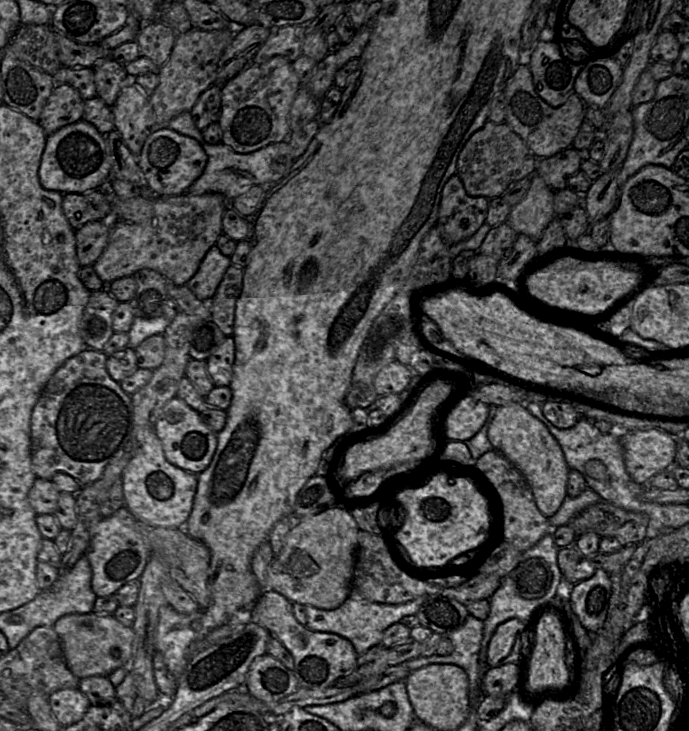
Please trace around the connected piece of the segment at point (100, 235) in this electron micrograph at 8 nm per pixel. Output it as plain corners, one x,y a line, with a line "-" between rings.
91,221
75,230
76,255
80,267
92,266
102,255
110,234
109,223

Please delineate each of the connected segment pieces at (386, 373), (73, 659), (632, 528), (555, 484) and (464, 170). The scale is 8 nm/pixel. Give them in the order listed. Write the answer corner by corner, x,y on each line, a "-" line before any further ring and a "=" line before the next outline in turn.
398,361
385,365
374,378
374,388
378,395
400,394
413,380
413,371
=
68,614
60,617
53,626
61,641
66,663
78,678
107,676
120,667
128,667
134,657
134,632
108,614
=
603,500
580,511
567,525
574,530
576,537
593,532
600,537
615,537
625,546
638,545
643,542
647,538
648,523
649,517
647,514
627,511
=
512,403
498,407
489,429
488,439
493,449
507,458
529,483
537,508
551,518
566,498
569,467
563,451
548,428
525,407
=
488,120
471,135
459,153
456,174
468,195
492,199
502,196
511,183
531,177
536,173
536,169
537,158
510,126
507,123
495,124

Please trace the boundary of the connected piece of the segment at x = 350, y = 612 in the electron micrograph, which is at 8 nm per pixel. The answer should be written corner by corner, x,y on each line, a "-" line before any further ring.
352,589
349,598
337,609
323,610
305,605
306,627
315,632
334,633
349,640
358,656
366,653
370,648
380,645
385,630
409,615
416,615
425,597
418,597
411,602
398,605
379,604
368,601

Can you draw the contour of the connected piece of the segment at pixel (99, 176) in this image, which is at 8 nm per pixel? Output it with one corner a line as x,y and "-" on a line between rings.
79,120
48,135
38,170
39,183
45,190
62,194
83,194
105,186
109,188
110,161
105,136
90,123

